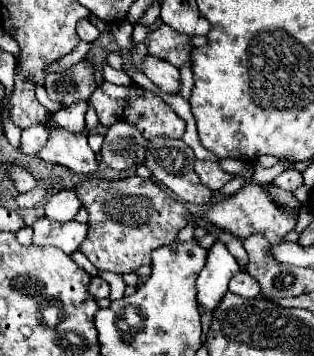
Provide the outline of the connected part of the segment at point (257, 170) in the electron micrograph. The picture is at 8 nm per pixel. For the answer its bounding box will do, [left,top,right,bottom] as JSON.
[252,160,288,186]

